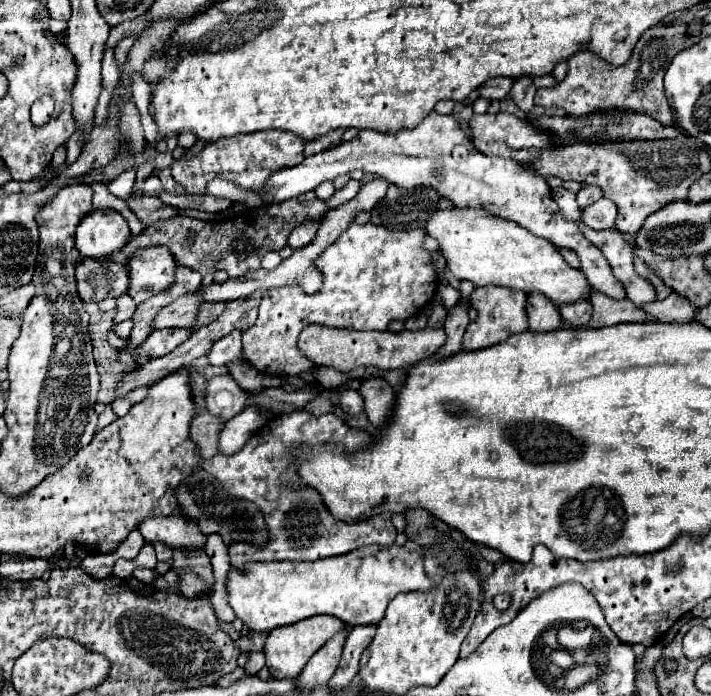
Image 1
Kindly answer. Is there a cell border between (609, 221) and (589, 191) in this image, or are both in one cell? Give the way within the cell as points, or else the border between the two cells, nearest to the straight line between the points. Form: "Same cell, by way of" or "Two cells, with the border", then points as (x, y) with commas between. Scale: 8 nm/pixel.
Two cells, with the border (581, 208), (586, 207), (587, 205), (592, 205), (595, 201), (601, 200), (604, 196)

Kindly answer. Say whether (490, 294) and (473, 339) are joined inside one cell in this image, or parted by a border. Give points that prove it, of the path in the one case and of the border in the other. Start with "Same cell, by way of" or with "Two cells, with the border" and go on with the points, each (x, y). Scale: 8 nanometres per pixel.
Same cell, by way of (483, 317)

